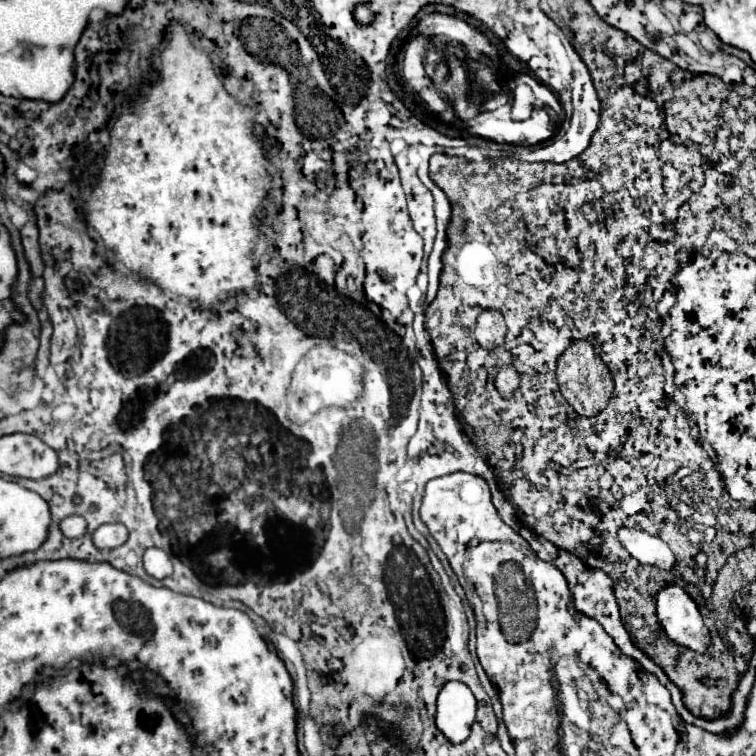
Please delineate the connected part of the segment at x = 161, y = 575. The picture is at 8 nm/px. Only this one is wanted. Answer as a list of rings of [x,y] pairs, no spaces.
[[[155,547],[147,549],[143,555],[143,563],[145,563],[145,571],[155,579],[165,579],[173,573],[173,565],[167,553],[161,549],[155,549]]]

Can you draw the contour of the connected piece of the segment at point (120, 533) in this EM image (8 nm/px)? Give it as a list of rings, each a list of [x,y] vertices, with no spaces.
[[[109,523],[109,525],[99,527],[93,533],[93,543],[97,549],[115,549],[115,547],[123,545],[127,541],[127,537],[129,537],[129,531],[125,525]]]

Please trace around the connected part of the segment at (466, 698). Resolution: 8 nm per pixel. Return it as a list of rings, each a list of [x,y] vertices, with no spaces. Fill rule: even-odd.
[[[449,681],[443,685],[437,699],[437,729],[453,743],[459,745],[469,737],[475,721],[475,697],[465,683]]]

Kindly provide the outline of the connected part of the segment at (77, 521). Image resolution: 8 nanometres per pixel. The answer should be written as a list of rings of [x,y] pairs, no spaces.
[[[79,515],[67,517],[67,519],[63,519],[63,523],[61,523],[61,531],[63,531],[63,535],[69,537],[69,539],[81,537],[81,535],[87,533],[87,521],[85,521],[83,517],[79,517]]]

